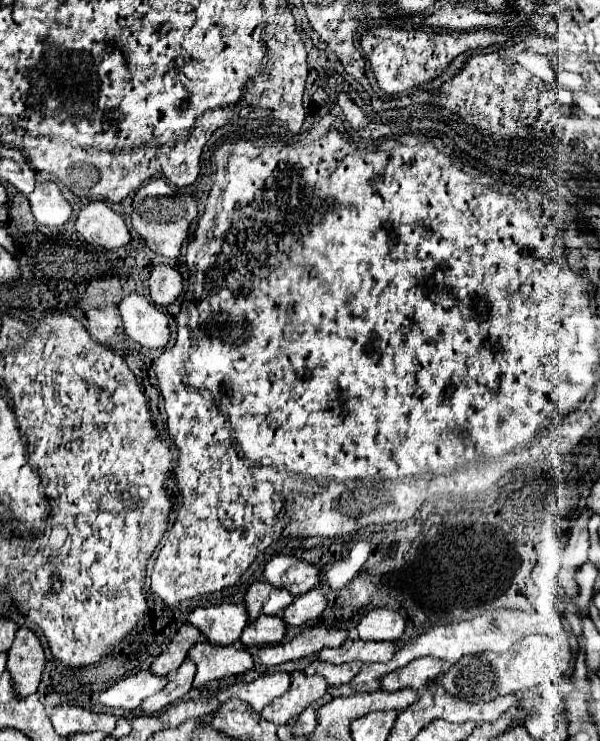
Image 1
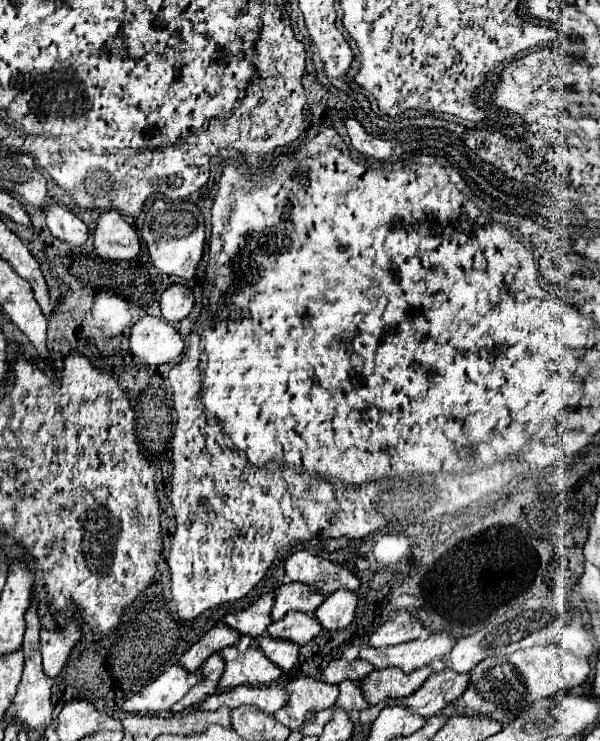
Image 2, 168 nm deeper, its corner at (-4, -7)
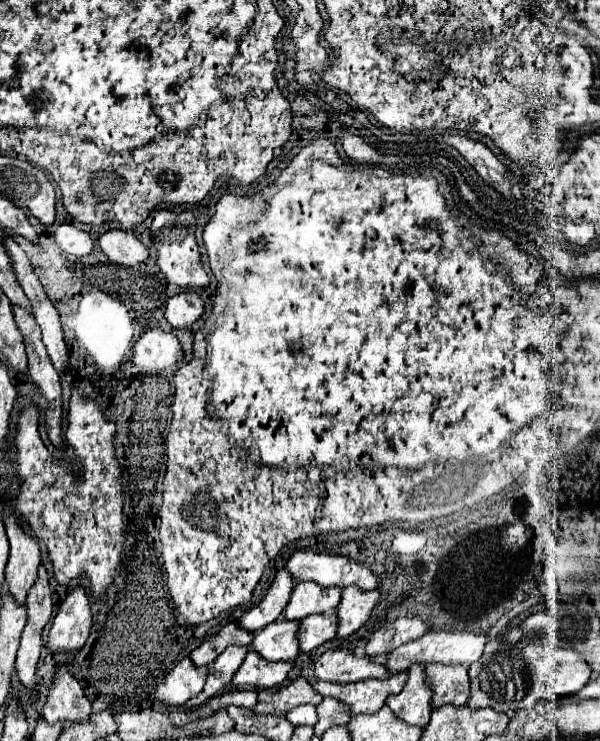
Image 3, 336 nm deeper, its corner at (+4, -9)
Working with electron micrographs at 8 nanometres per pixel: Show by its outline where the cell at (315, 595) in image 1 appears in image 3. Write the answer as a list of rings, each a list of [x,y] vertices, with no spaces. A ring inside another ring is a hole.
[[[355,586],[343,588],[339,606],[337,606],[337,616],[339,616],[339,626],[337,626],[337,636],[347,638],[355,630],[359,630],[371,616],[373,606],[379,602],[379,592],[371,590],[357,590]]]

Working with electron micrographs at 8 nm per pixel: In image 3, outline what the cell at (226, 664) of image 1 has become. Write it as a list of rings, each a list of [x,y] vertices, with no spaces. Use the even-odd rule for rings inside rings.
[[[249,650],[247,658],[231,678],[231,686],[235,688],[249,686],[249,688],[261,688],[261,690],[273,688],[287,678],[287,672],[291,670],[291,666],[293,666],[291,662],[267,662],[257,652]]]

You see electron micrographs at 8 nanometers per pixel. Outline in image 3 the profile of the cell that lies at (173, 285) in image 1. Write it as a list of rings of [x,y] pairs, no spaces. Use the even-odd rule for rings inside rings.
[[[181,292],[167,300],[165,320],[173,328],[191,326],[203,314],[203,300],[195,292]]]

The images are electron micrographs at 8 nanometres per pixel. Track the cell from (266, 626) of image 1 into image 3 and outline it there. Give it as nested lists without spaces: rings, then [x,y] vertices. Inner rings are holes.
[[[315,614],[311,618],[303,618],[299,622],[299,650],[311,652],[313,648],[321,646],[323,642],[335,638],[335,628],[337,628],[335,616]]]

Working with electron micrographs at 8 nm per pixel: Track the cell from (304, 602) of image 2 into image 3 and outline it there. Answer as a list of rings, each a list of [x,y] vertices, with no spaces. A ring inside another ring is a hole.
[[[297,582],[287,608],[283,610],[285,620],[301,620],[309,614],[331,612],[341,598],[341,588],[321,588],[315,582]]]

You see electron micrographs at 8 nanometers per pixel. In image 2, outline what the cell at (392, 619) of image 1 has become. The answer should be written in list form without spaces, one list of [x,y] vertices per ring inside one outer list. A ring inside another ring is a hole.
[[[401,610],[393,620],[387,620],[381,624],[373,634],[371,634],[371,646],[381,648],[381,646],[395,646],[401,642],[411,642],[417,640],[423,634],[423,624],[411,616],[407,610]]]

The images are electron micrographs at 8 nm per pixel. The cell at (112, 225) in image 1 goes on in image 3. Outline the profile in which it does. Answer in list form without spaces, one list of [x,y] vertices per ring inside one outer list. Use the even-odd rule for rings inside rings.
[[[107,230],[97,240],[101,252],[115,264],[123,266],[135,266],[139,262],[147,260],[147,248],[127,230]]]

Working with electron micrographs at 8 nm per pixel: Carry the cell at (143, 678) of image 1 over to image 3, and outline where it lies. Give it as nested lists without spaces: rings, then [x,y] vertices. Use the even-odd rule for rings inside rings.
[[[183,658],[167,676],[161,684],[155,686],[155,690],[151,692],[149,700],[151,702],[163,702],[167,706],[181,706],[185,704],[189,698],[197,696],[203,686],[205,686],[205,678],[207,678],[209,668],[197,668],[193,666],[193,662],[189,658]]]

